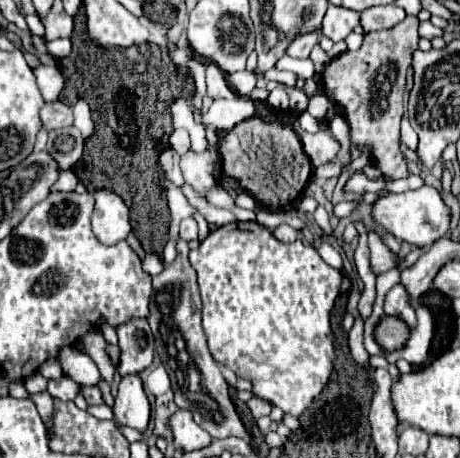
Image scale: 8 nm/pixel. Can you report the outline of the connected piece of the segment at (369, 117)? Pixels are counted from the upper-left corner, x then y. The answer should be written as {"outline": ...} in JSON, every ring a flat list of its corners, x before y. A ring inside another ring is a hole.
{"outline":[[406,16,404,22,396,24,390,30,378,30,368,32,364,36,364,44,356,52,344,52,338,58,330,60,330,64,322,70,322,90,324,94,338,104,342,110,348,126,350,126,350,160,356,160,362,154,362,148,366,146,370,152,370,160,382,170,388,178,406,178,408,168,406,160,400,152,400,118,404,112,402,106,402,92,406,84,406,70,410,68,410,52,418,48,418,18]]}

